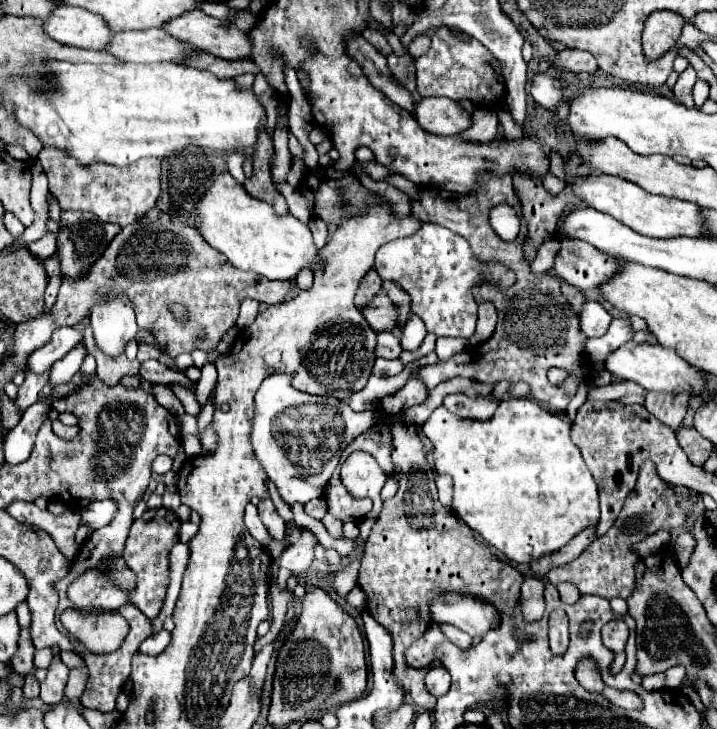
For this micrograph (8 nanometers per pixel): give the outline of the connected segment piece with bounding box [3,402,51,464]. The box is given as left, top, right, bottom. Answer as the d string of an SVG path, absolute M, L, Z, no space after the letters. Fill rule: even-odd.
M35 402L25 410L21 422L11 432L5 434L3 450L7 464L21 464L31 456L37 430L47 418L49 408L51 408L49 402Z

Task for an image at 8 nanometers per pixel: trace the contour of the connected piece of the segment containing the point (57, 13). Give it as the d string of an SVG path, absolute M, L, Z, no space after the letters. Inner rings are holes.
M61 4L53 10L51 18L45 20L43 30L61 44L87 50L105 50L113 34L99 14L67 4Z

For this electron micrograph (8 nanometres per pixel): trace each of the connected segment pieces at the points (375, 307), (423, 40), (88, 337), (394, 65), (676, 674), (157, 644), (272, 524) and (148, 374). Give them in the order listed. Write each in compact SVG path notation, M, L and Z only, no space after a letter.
M377 294L371 302L367 302L367 306L363 306L361 312L375 332L397 328L397 310L389 302L389 298L385 296L381 298L381 294Z
M419 36L419 38L415 38L415 42L411 42L411 46L407 46L407 52L413 58L419 58L421 54L425 54L429 50L429 44L431 44L431 40L427 36Z
M89 324L83 330L83 344L97 358L97 376L103 382L107 382L107 386L115 386L119 382L119 378L125 378L127 374L131 374L131 366L139 366L137 362L129 362L123 354L117 356L117 358L111 358L111 356L103 354L99 350L99 346L95 346L95 336L91 334Z
M389 54L387 62L389 62L389 70L395 76L395 80L403 84L409 92L413 92L415 90L415 60L411 56Z
M675 666L671 670L665 672L667 680L665 680L665 688L679 688L679 684L683 682L685 674L683 674L683 666Z
M159 630L157 634L153 634L153 636L149 636L147 640L141 642L139 652L141 652L141 654L157 656L157 654L161 654L161 652L165 650L167 642L169 642L169 634L167 634L167 630Z
M269 496L261 498L259 504L257 504L257 508L259 508L259 516L261 516L263 524L269 528L271 536L273 536L275 540L285 540L285 522L283 522L283 518L277 514L271 498L269 498Z
M149 360L149 362L141 364L140 376L141 378L145 378L147 382L153 382L153 384L157 384L157 382L171 384L171 382L177 380L177 382L181 382L185 386L185 380L189 380L183 372L173 372L167 366L159 364L157 360Z

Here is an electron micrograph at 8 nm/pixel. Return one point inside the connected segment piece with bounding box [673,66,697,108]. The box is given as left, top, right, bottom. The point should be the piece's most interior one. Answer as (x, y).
(682, 90)

